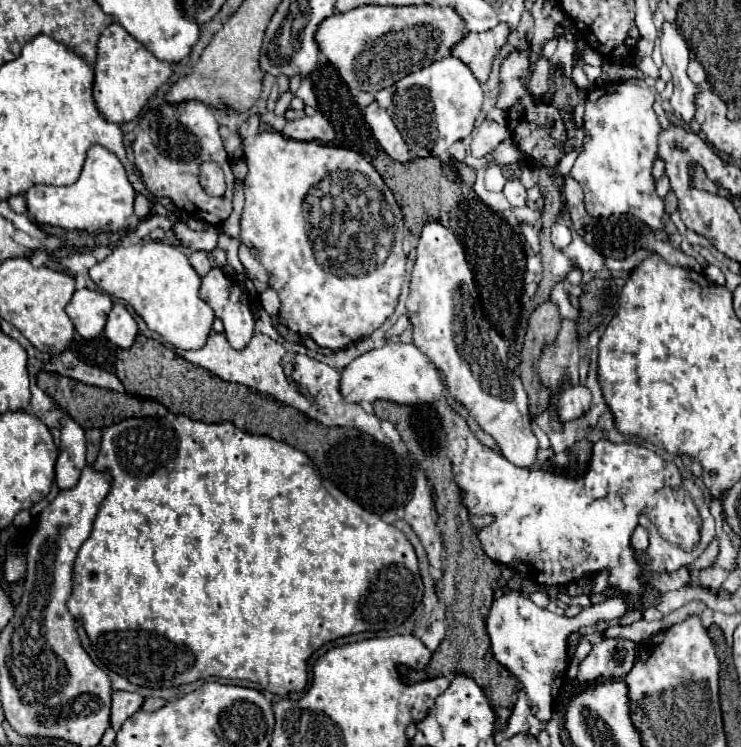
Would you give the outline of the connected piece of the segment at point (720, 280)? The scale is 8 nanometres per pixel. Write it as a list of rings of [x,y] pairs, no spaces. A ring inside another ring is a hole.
[[[706,265],[704,267],[704,275],[712,281],[712,283],[718,283],[718,285],[724,285],[724,273],[722,273],[722,269],[720,267],[716,267],[716,265]]]

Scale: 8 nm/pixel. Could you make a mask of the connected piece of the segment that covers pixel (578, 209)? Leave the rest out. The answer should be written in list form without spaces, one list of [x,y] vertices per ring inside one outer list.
[[[564,177],[564,197],[566,197],[566,207],[568,207],[568,213],[570,213],[570,219],[572,219],[572,225],[576,229],[576,233],[590,245],[594,247],[598,253],[602,253],[604,257],[616,257],[616,259],[622,259],[626,255],[630,255],[632,251],[636,249],[642,249],[642,247],[650,247],[650,243],[654,241],[652,233],[646,229],[646,225],[632,217],[632,215],[620,215],[620,217],[608,217],[608,219],[594,219],[592,215],[586,213],[584,209],[584,195],[582,195],[582,187],[580,183],[574,179],[574,177]]]

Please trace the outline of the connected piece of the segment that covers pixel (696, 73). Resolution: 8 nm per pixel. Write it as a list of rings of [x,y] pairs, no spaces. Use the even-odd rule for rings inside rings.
[[[692,59],[690,65],[688,65],[688,77],[690,77],[694,83],[698,83],[698,85],[702,85],[702,83],[706,81],[706,73],[704,73],[702,65],[700,65],[696,59]]]

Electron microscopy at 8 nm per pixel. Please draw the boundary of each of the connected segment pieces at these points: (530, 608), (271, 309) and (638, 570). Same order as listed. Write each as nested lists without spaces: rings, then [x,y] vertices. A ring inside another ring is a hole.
[[[512,591],[512,593],[504,593],[494,599],[488,619],[486,619],[486,627],[488,627],[492,653],[494,653],[496,661],[522,681],[532,713],[540,721],[550,721],[552,701],[554,701],[554,685],[564,679],[568,665],[570,665],[568,645],[566,645],[568,633],[578,631],[582,627],[592,627],[600,621],[620,619],[624,613],[626,613],[624,599],[622,597],[608,597],[604,603],[590,605],[588,609],[584,609],[576,617],[560,617],[560,615],[554,615],[546,609],[536,607],[522,593]]]
[[[264,289],[260,293],[260,301],[262,301],[262,305],[270,317],[280,313],[280,299],[278,299],[278,293],[274,289]]]
[[[452,409],[444,413],[446,419],[454,421],[454,429],[447,436],[447,447],[464,505],[474,515],[496,517],[492,525],[478,533],[482,549],[490,559],[518,569],[538,585],[566,585],[588,573],[608,569],[610,585],[626,593],[642,593],[646,583],[642,569],[676,571],[690,565],[714,537],[714,519],[702,491],[692,479],[682,479],[674,463],[664,461],[650,449],[632,443],[614,445],[602,439],[594,445],[588,469],[580,477],[542,469],[522,469],[512,465],[504,455],[484,447],[458,413]],[[668,483],[686,483],[686,491],[692,495],[702,515],[704,525],[700,527],[700,541],[694,551],[682,551],[666,543],[656,527],[650,527],[650,521],[646,521],[640,509],[646,493],[658,491]],[[640,521],[648,525],[644,529],[650,537],[650,547],[646,551],[650,561],[646,567],[636,563],[630,547],[630,535]]]

